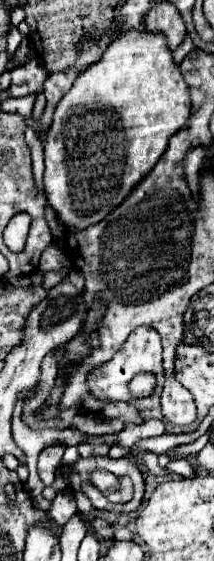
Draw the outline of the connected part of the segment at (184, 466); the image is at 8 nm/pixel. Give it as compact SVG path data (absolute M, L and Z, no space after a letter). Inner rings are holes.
M186 458L170 462L165 469L168 474L176 473L183 478L192 478L196 474L196 470L192 468L190 462Z

